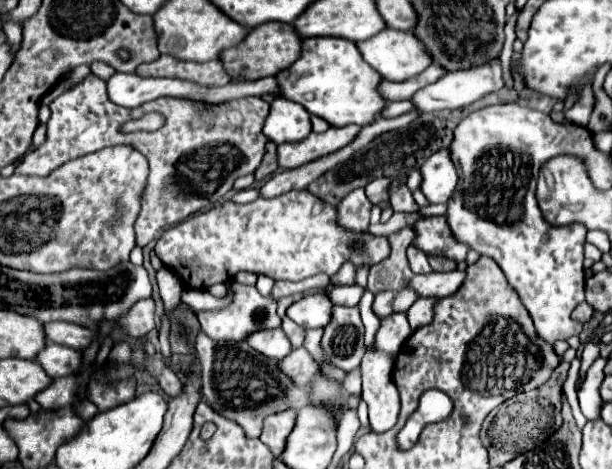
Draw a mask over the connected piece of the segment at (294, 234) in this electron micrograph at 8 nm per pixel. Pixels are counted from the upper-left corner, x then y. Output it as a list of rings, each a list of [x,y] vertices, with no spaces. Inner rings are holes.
[[[292,190],[270,200],[258,198],[250,204],[224,202],[164,230],[156,242],[156,254],[188,290],[208,290],[218,282],[228,284],[242,270],[274,280],[304,280],[320,272],[332,276],[346,260],[360,266],[388,258],[390,244],[386,236],[350,234],[350,230],[334,224],[334,218],[336,206],[314,198],[308,190]]]

